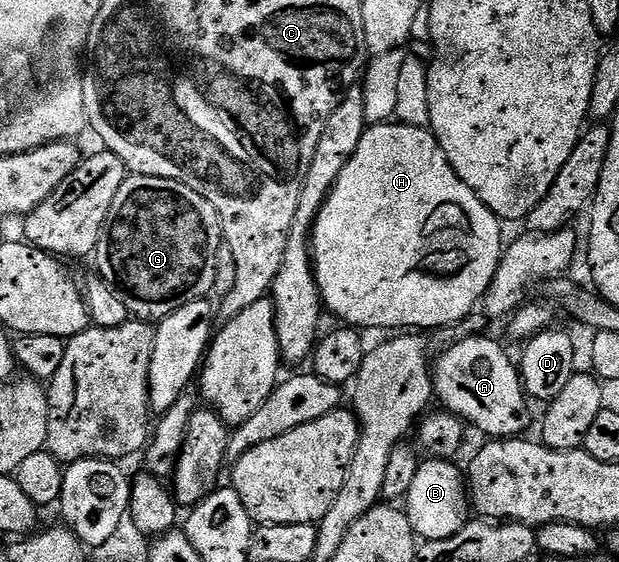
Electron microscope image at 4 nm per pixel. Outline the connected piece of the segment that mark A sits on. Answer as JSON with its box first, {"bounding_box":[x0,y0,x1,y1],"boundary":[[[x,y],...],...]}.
{"bounding_box":[432,334,530,438],"boundary":[[[465,334],[457,340],[441,357],[436,357],[432,365],[433,395],[436,403],[446,412],[453,413],[458,420],[464,422],[470,429],[478,428],[485,438],[517,438],[529,424],[530,401],[521,385],[521,373],[518,365],[505,353],[505,348],[497,340],[492,340],[486,334]]]}

